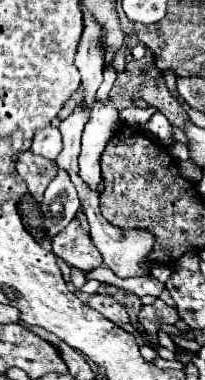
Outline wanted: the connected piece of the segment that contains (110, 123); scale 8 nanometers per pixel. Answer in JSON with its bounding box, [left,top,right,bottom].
[79,101,121,191]

